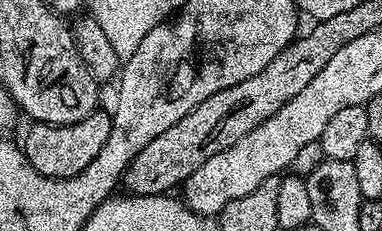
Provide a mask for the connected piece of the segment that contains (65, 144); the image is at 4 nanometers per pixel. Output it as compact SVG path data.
M103 109L94 110L90 117L70 125L33 122L22 142L24 156L38 173L55 179L69 179L82 173L82 169L102 153L102 145L106 145L106 137L110 137L113 122L113 116L109 112L107 115Z

